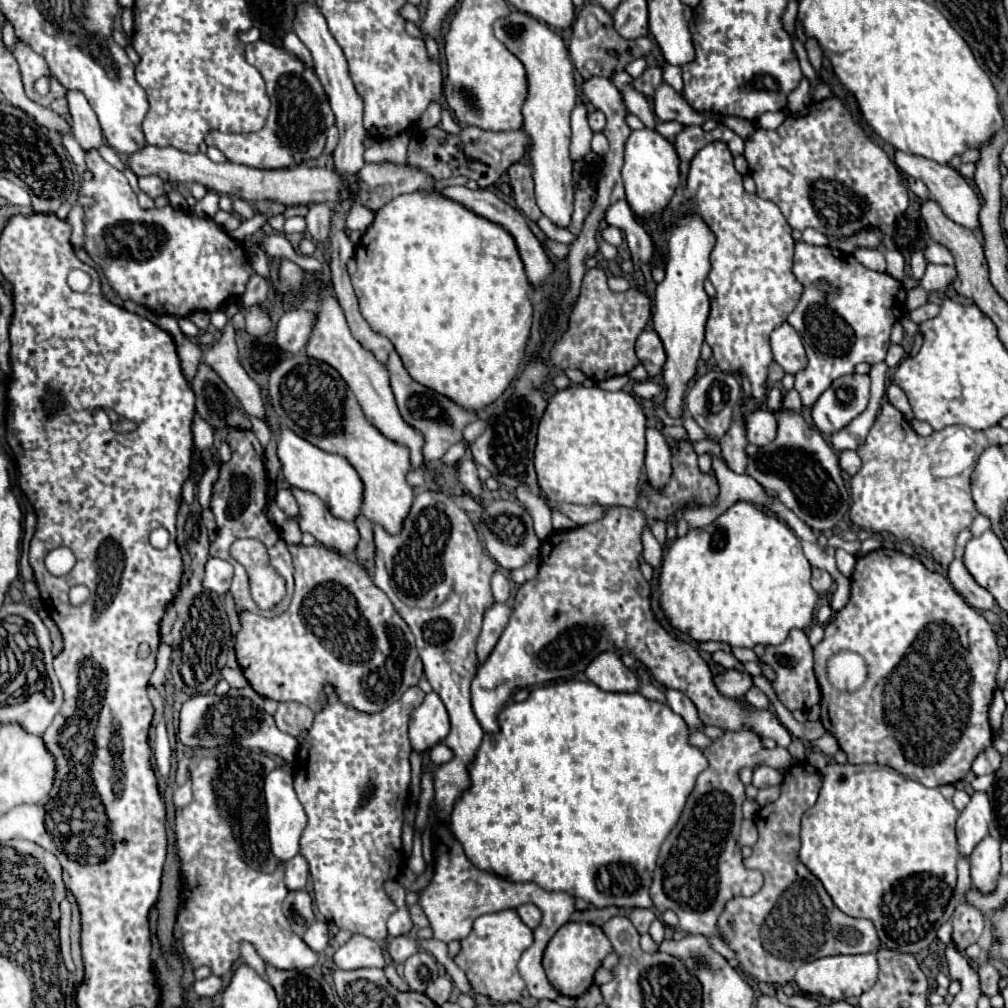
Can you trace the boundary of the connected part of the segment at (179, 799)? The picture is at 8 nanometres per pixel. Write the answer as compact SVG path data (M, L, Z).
M186 783L186 785L182 785L182 787L178 787L178 789L174 791L174 805L176 805L176 807L186 807L186 805L190 803L190 799L192 799L190 783Z

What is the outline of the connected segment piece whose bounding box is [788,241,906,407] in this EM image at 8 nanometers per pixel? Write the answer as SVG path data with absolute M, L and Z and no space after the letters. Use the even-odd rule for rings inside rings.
M798 241L794 247L792 273L804 285L804 293L788 323L802 337L808 357L808 365L794 375L794 389L800 393L802 405L812 407L834 379L854 373L858 363L876 365L884 361L890 347L890 329L906 311L906 289L888 273L862 267L848 253L832 247L814 247L804 241ZM818 279L828 279L840 293L820 293L816 289Z

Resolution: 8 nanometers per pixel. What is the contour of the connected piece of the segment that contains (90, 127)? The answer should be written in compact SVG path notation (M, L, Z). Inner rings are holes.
M68 91L66 99L70 105L72 131L74 131L76 141L84 149L92 149L92 147L96 149L104 141L104 137L102 137L98 117L94 115L90 103L86 103L86 97L82 95L82 91Z

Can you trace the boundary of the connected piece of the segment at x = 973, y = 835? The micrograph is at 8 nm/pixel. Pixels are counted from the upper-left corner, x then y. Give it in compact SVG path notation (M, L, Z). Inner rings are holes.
M974 793L956 821L956 839L960 857L970 857L972 849L988 835L992 807L986 793Z

